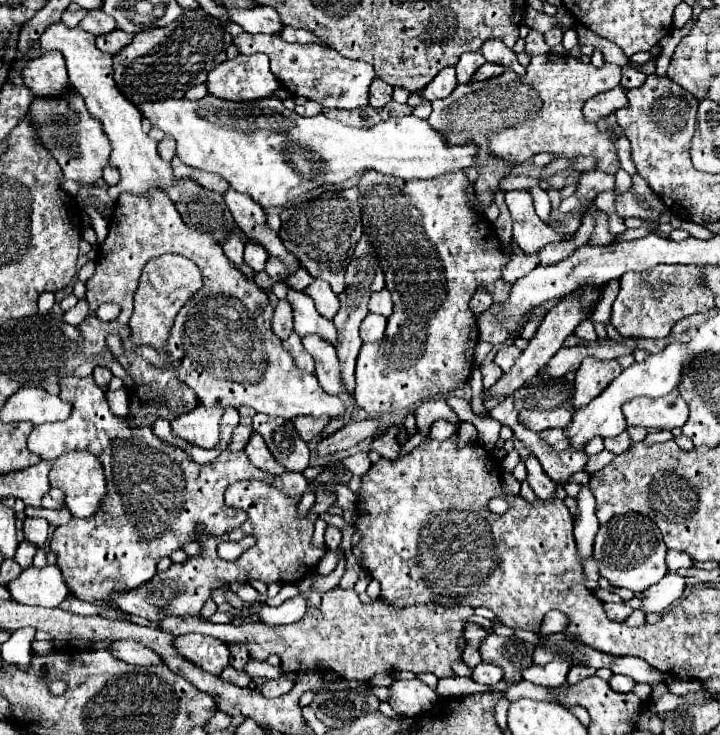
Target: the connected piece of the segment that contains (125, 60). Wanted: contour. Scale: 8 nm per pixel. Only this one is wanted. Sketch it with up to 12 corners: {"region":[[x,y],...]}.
{"region":[[188,10],[114,54],[136,106],[204,84],[232,44],[222,22]]}

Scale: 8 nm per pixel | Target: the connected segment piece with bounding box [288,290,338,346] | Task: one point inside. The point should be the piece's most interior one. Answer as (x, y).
(307, 320)

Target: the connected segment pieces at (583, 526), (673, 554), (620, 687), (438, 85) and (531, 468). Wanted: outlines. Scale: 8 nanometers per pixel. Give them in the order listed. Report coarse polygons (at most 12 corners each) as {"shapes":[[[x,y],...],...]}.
{"shapes":[[[588,484],[580,486],[574,518],[578,558],[592,556],[600,526],[596,500]],[[668,550],[668,572],[690,568],[694,562],[684,552]],[[612,676],[614,692],[628,694],[634,688],[630,676]],[[442,68],[422,90],[426,100],[446,98],[456,88],[456,68]],[[534,456],[522,462],[528,470],[526,482],[540,500],[554,496],[556,484],[546,476]]]}

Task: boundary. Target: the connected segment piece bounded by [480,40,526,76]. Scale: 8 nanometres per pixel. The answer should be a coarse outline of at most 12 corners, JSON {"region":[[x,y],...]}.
{"region":[[486,40],[480,52],[488,62],[506,66],[518,76],[526,68],[514,50],[500,40]]}

